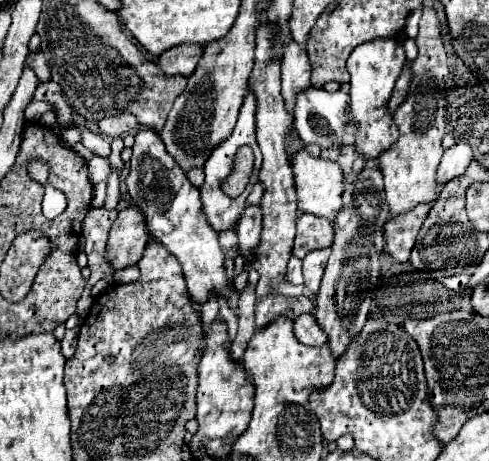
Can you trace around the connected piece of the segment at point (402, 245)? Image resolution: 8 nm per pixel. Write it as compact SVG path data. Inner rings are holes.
M430 203L426 205L416 205L410 213L402 213L402 217L392 217L384 225L384 235L386 235L386 251L400 263L406 263L410 257L410 251L414 247L416 235L428 217Z

